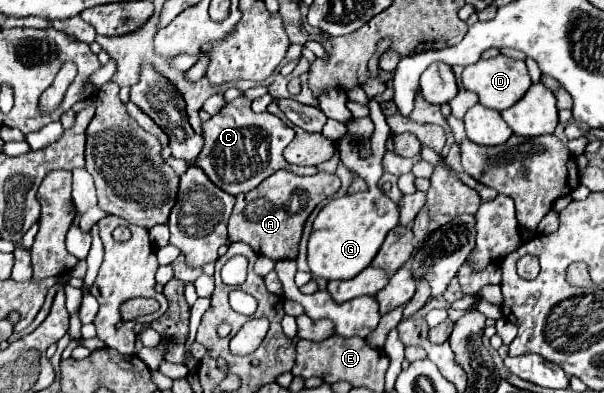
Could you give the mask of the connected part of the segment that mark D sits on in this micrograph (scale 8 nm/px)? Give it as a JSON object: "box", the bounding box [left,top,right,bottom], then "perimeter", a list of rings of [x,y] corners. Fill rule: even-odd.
{"box":[463,56,533,112],"perimeter":[[[495,56],[495,58],[479,60],[473,66],[467,66],[463,70],[463,84],[465,84],[467,90],[471,90],[479,96],[479,104],[503,112],[503,110],[511,108],[513,104],[517,104],[517,100],[521,100],[525,96],[525,92],[529,90],[529,86],[533,82],[531,82],[531,76],[529,76],[523,60]]]}

